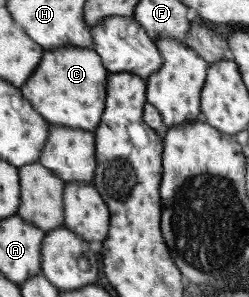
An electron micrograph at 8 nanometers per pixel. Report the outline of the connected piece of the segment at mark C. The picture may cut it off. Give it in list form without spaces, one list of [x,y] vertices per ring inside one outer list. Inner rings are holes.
[[[75,46],[45,50],[31,78],[27,78],[19,88],[20,93],[49,125],[93,132],[103,114],[109,73],[99,58],[93,50]]]

